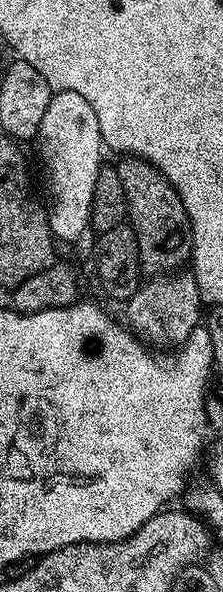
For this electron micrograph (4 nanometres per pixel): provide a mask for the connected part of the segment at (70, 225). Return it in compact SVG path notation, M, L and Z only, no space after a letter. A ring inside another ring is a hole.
M68 90L52 93L49 108L41 116L37 145L39 158L47 169L47 190L51 193L51 206L49 202L46 207L49 228L60 243L75 242L91 225L94 188L105 155L101 128L97 128L97 116L89 108L89 100Z

